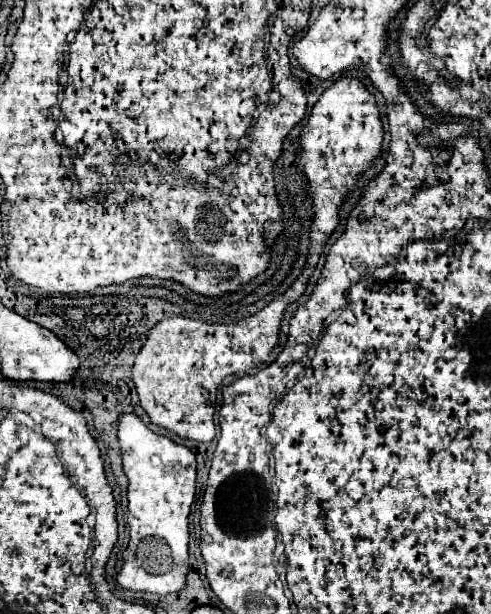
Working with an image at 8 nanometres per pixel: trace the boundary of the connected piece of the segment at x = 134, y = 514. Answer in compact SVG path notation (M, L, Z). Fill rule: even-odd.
M134 413L120 415L118 441L122 447L124 473L130 481L130 545L118 583L130 591L158 595L180 593L186 587L186 575L190 571L188 515L196 493L196 457L188 447L152 433Z

